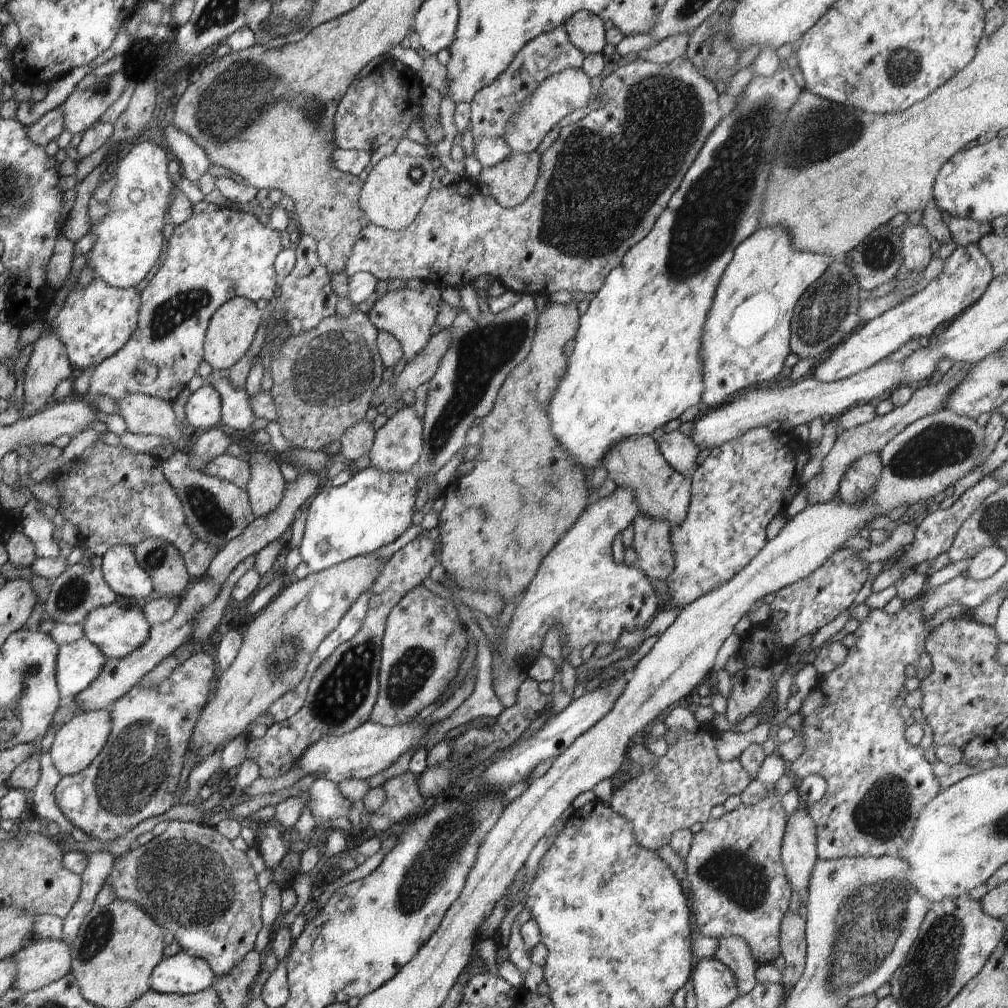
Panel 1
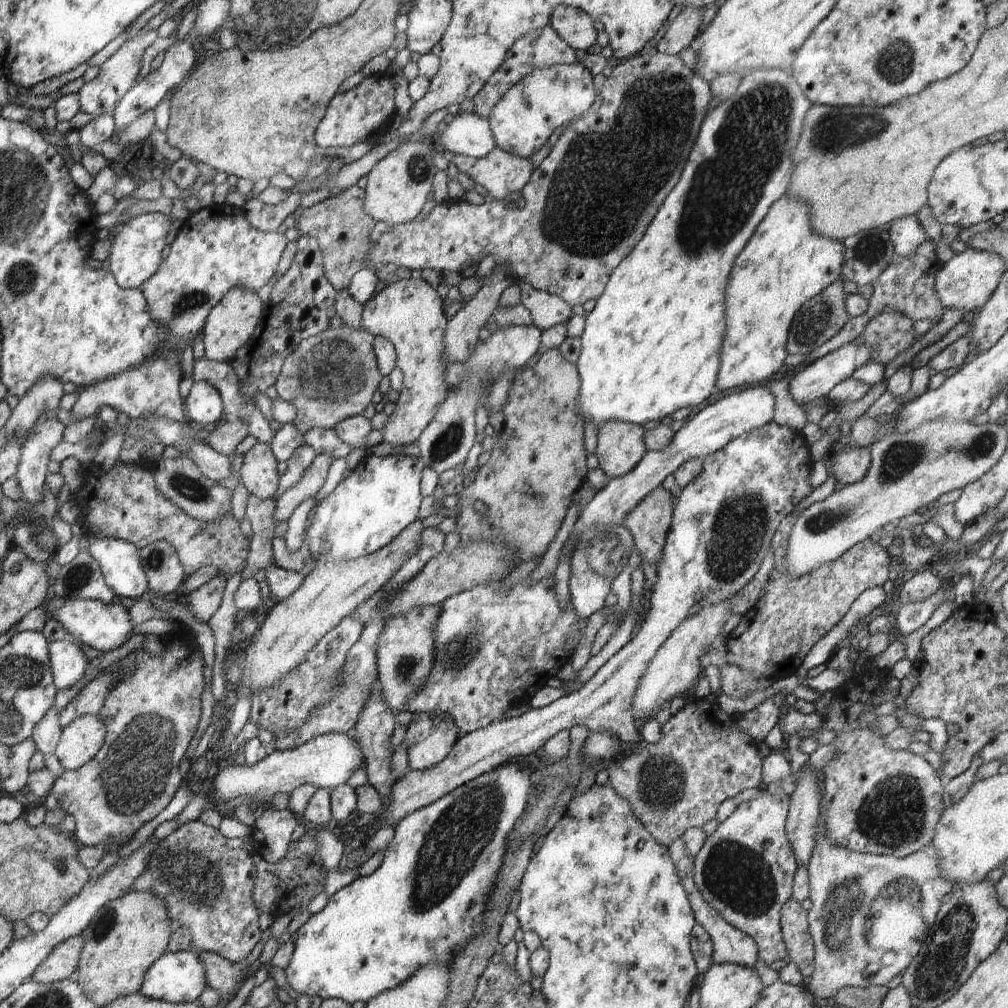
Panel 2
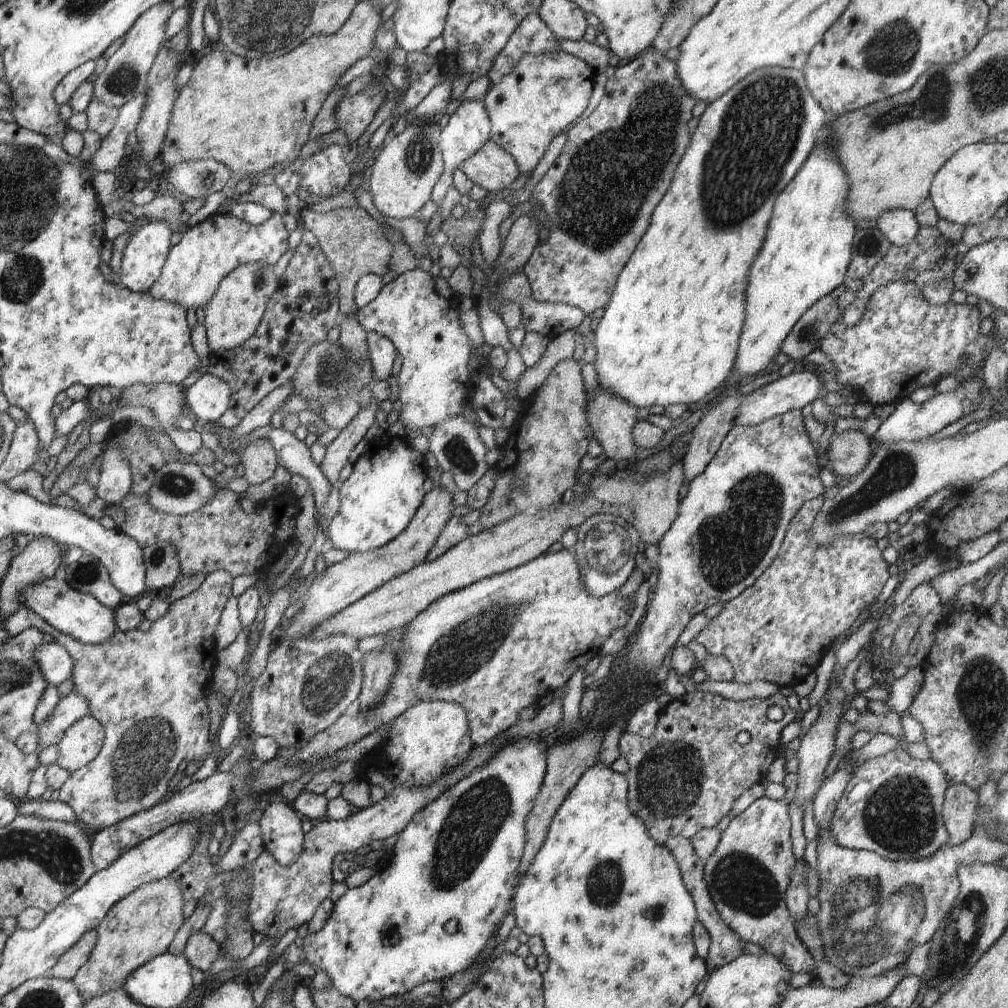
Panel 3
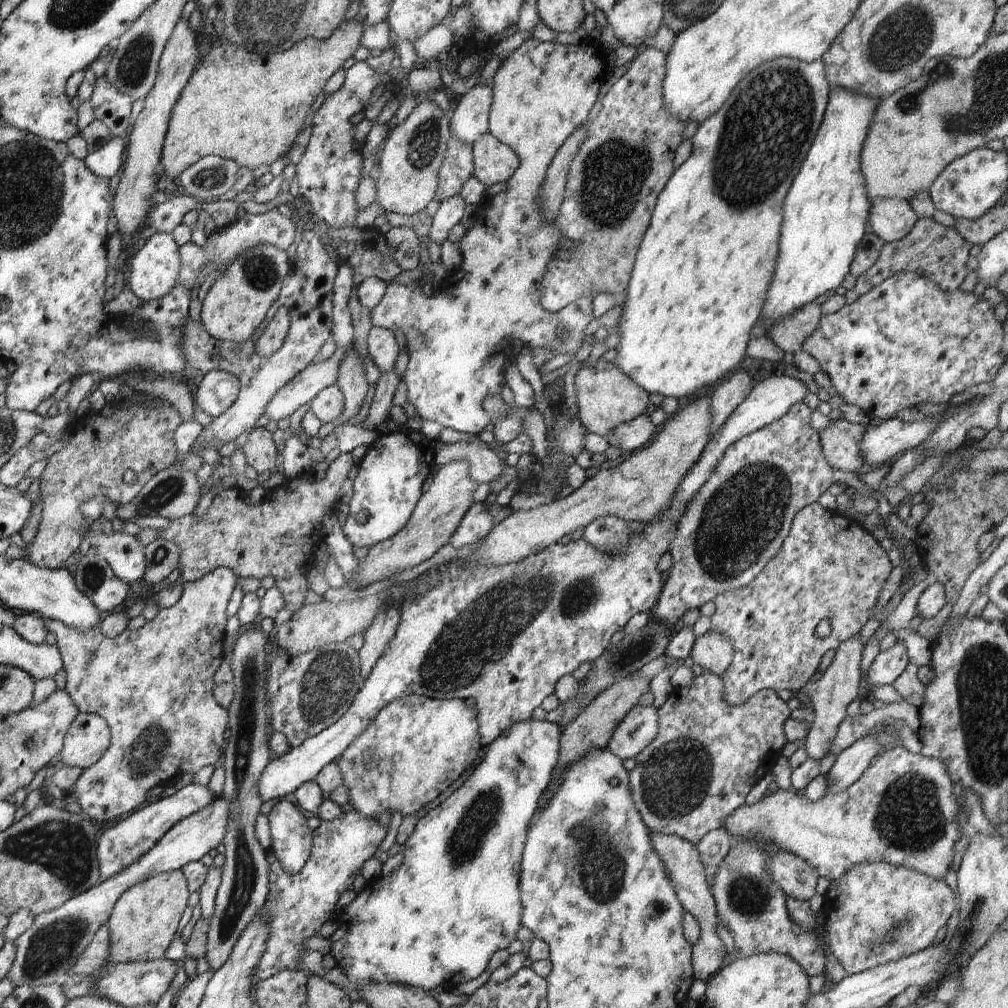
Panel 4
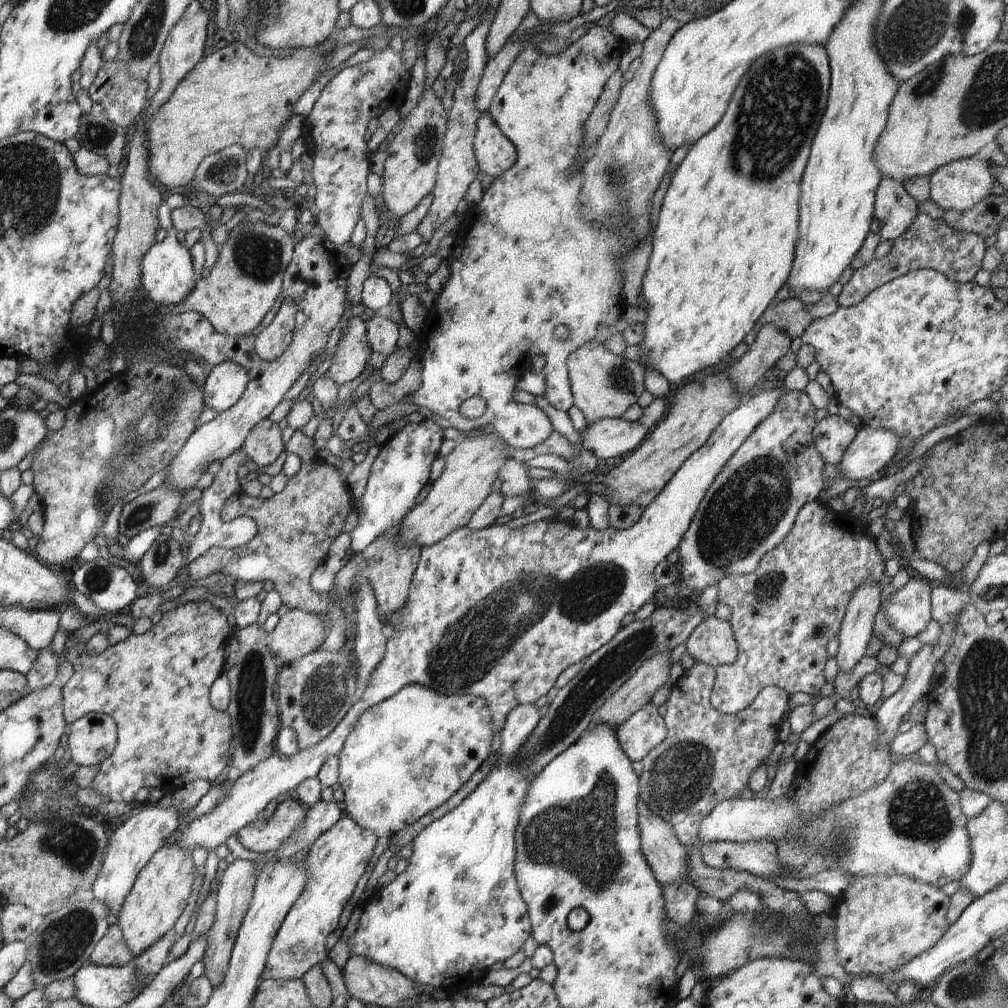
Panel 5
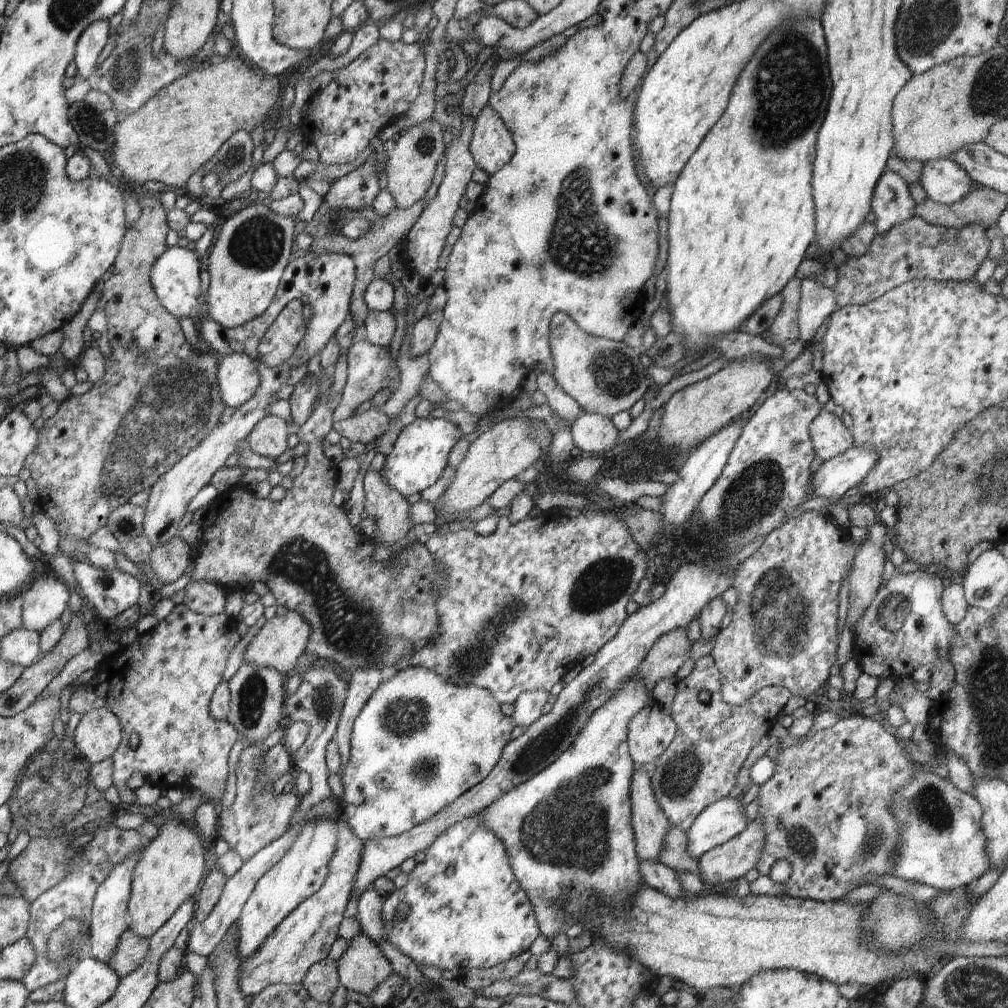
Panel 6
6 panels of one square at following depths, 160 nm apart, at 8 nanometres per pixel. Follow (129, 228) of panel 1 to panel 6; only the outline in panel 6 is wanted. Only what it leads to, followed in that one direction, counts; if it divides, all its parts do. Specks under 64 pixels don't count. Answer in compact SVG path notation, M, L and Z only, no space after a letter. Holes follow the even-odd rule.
M174 246L160 254L160 258L150 268L150 284L165 310L176 319L187 318L198 323L205 316L205 302L202 302L202 286L200 286L200 259L188 248Z

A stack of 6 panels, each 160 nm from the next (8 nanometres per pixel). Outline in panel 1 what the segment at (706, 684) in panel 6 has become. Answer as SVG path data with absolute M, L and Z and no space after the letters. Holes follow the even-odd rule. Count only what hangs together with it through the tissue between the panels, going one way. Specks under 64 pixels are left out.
M673 724L668 725L668 730L678 734L676 742L669 745L666 754L656 757L655 765L650 770L643 768L642 773L636 778L625 782L617 790L614 789L610 804L618 814L624 815L630 821L637 841L651 851L657 851L668 845L676 830L690 829L696 822L702 824L710 820L710 810L716 804L722 804L732 794L742 794L751 782L750 775L740 763L739 758L722 761L718 757L716 753L716 734L718 734L716 725L708 729L700 729L699 726L695 732L691 732Z

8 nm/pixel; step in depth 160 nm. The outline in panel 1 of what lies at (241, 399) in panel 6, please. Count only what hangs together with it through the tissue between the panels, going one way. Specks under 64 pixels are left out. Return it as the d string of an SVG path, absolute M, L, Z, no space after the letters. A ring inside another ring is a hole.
M208 384L193 392L185 406L185 418L189 429L207 428L221 424L221 398Z

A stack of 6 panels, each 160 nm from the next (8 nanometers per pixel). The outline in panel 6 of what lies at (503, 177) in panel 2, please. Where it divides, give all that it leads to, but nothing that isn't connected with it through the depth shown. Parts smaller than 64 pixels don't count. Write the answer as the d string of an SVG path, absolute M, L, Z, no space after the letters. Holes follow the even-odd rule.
M486 104L475 119L469 150L477 168L490 175L501 170L514 157L512 134L490 104Z

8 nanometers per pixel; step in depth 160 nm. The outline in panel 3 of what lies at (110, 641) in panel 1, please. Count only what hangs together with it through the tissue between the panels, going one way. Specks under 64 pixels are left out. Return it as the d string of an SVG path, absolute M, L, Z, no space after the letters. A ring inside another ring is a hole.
M47 578L42 582L25 586L19 596L24 607L38 614L56 630L70 635L80 642L95 645L104 642L116 632L115 611L104 606L91 594L83 593L71 587L66 579Z

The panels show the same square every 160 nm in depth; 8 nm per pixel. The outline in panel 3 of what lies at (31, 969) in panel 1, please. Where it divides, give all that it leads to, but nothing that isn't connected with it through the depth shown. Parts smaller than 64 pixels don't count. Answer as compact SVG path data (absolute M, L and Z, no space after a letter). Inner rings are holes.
M96 929L89 930L82 938L63 954L58 962L45 974L46 977L73 980L74 975L88 962L97 943Z

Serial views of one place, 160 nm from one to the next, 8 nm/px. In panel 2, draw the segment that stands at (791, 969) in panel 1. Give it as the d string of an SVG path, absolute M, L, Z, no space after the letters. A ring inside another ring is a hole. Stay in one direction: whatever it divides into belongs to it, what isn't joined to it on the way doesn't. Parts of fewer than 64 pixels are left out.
M793 897L782 905L781 927L791 962L798 967L802 977L810 977L815 965L815 948L810 936L807 910Z

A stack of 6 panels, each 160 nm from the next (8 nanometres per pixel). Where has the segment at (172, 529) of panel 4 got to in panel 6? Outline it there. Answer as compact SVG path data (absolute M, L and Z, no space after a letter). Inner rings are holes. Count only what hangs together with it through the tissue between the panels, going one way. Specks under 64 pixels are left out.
M338 364L336 372L334 372L334 382L330 386L330 394L328 395L328 402L324 401L323 404L318 403L314 408L312 414L310 414L309 420L300 427L300 430L296 433L300 442L306 442L308 450L305 454L306 464L304 470L294 477L292 482L292 488L286 490L284 498L280 502L271 502L269 498L264 500L258 500L254 496L250 487L245 487L242 484L230 487L226 491L218 495L218 506L216 506L216 522L211 528L203 533L199 545L196 548L196 554L194 557L195 568L192 572L191 580L214 582L216 585L223 589L244 588L248 583L262 582L270 588L270 593L274 594L276 603L279 606L284 606L289 611L300 614L312 628L312 634L309 636L308 646L306 646L306 652L308 654L314 654L316 660L330 660L338 666L342 666L344 670L349 670L353 673L356 668L368 668L368 666L378 666L383 669L384 667L391 667L404 656L410 656L414 654L416 650L424 648L428 642L432 642L434 638L438 638L438 612L436 612L436 580L440 578L438 570L436 570L436 562L431 557L430 552L426 550L423 540L416 540L413 543L409 543L400 554L398 554L398 560L388 560L384 563L376 562L372 558L372 552L374 552L375 544L370 538L366 538L364 535L355 534L355 528L348 521L346 512L343 508L337 507L333 502L333 494L337 490L337 484L339 482L339 466L331 458L327 458L325 455L323 438L328 432L333 431L332 415L338 404L341 402L342 392L344 384L346 385L346 378L348 377L348 366L346 364Z

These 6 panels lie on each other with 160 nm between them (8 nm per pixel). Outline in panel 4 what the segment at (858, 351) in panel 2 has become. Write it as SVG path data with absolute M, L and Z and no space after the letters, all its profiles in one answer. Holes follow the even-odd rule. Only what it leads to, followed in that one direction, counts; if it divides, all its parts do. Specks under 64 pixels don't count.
M772 375L753 386L753 389L746 397L746 400L741 402L736 407L736 410L734 410L734 412L732 412L732 414L730 414L730 416L722 423L722 426L708 441L708 444L702 451L699 459L690 467L690 470L678 483L677 489L674 491L674 496L670 499L669 505L666 505L666 508L662 509L661 513L652 522L647 522L644 525L643 533L631 532L629 541L627 542L627 547L622 549L621 553L605 553L604 551L597 549L595 546L592 546L584 537L582 537L576 541L571 540L568 544L562 544L560 542L552 543L544 550L539 550L536 554L531 554L530 556L523 558L520 562L506 563L498 566L486 566L482 563L474 563L471 566L470 563L459 563L458 560L452 559L439 564L436 569L424 573L425 583L423 584L423 582L420 581L417 584L417 589L415 590L416 593L410 595L406 602L402 604L401 619L398 623L394 638L390 639L388 646L386 646L383 650L382 656L372 667L371 673L365 678L362 688L358 691L354 702L350 705L346 714L343 714L340 720L337 720L334 724L331 724L322 732L307 738L300 746L293 749L291 748L281 757L272 756L272 759L266 765L266 768L262 771L261 777L259 778L258 794L262 802L284 799L285 796L292 794L295 790L298 790L298 788L300 788L300 786L304 783L313 781L314 778L316 778L316 775L328 763L331 763L341 756L341 754L346 750L346 747L350 746L350 743L354 740L354 738L356 738L368 726L368 724L372 722L375 714L379 710L382 710L383 706L389 705L390 702L395 701L397 698L402 698L403 696L422 695L433 699L454 698L474 702L477 708L477 721L479 722L478 732L481 738L482 746L487 746L494 739L497 739L498 736L500 736L511 724L531 719L534 708L540 706L540 704L542 704L542 700L546 698L546 696L550 696L550 694L553 693L553 687L556 682L562 678L562 676L572 674L572 672L576 670L580 664L584 664L584 662L592 662L595 658L598 658L607 649L607 646L610 644L610 638L616 634L616 631L624 628L624 626L626 626L626 622L628 622L634 614L638 614L638 612L651 614L653 608L658 602L664 583L664 581L661 580L659 570L656 569L660 556L669 551L670 543L673 541L675 532L677 531L677 524L680 516L685 513L685 509L692 498L694 498L694 495L712 476L712 473L716 470L718 463L724 456L726 449L728 449L730 445L733 445L737 440L740 440L740 438L745 437L747 434L753 433L755 430L760 430L763 426L768 426L771 422L778 420L778 418L780 418L787 410L790 410L790 407L795 402L802 401L807 392L808 388L802 381L787 375Z

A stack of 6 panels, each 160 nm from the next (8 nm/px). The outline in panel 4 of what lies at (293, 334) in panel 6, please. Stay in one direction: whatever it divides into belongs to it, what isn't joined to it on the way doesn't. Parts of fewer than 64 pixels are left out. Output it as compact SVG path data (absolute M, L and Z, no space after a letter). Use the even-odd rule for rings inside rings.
M281 306L276 314L271 316L271 321L263 333L257 335L255 352L260 356L269 357L280 350L284 344L290 326L290 317L287 307Z

